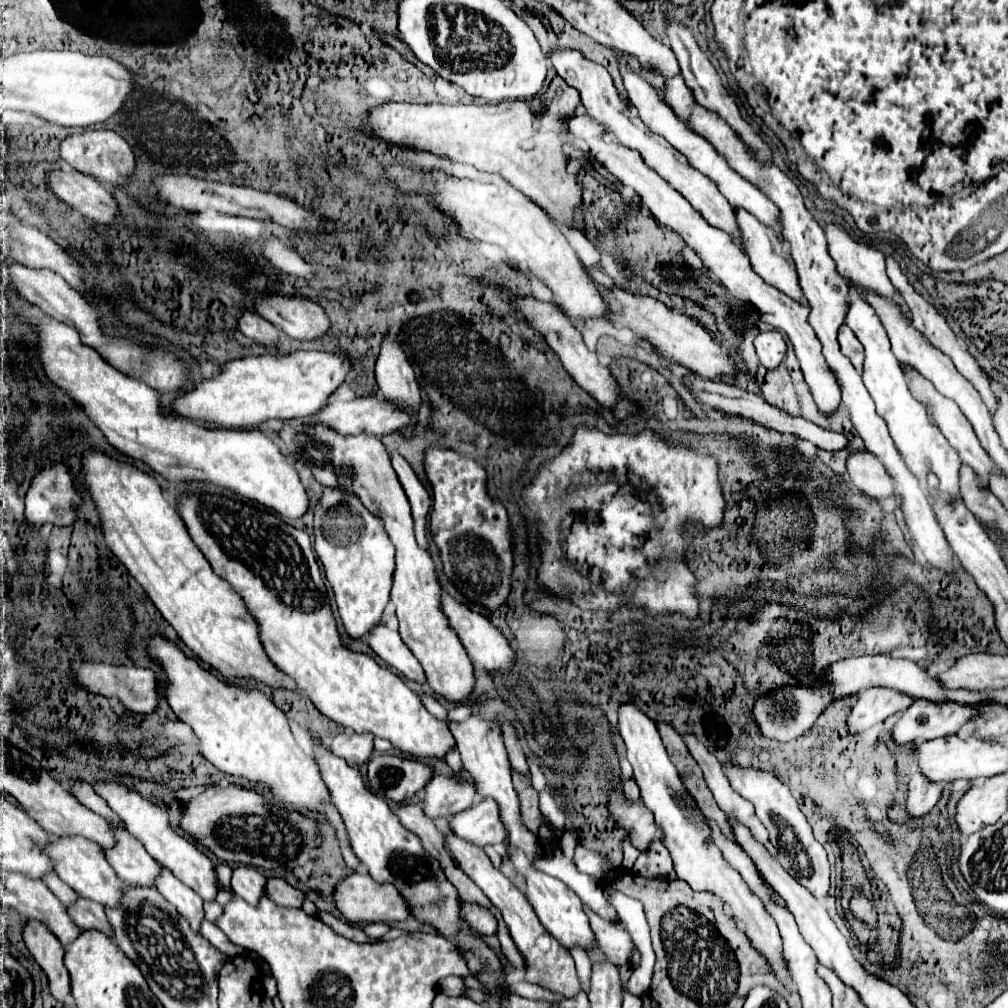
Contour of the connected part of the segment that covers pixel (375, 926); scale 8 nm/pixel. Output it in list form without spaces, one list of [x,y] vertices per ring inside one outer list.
[[[371,923],[364,926],[362,930],[370,937],[381,938],[390,930],[390,927],[385,923]]]

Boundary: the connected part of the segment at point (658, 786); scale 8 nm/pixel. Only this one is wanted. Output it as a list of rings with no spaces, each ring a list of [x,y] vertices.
[[[623,703],[619,705],[619,733],[627,745],[627,759],[633,765],[633,773],[635,779],[641,787],[641,799],[643,803],[655,813],[655,819],[659,821],[659,827],[663,827],[665,833],[665,847],[669,849],[671,857],[673,857],[673,865],[675,865],[675,873],[679,879],[687,881],[693,889],[705,889],[711,891],[715,895],[719,895],[725,905],[733,911],[733,915],[743,923],[745,927],[745,935],[749,937],[751,945],[761,951],[773,973],[783,979],[789,981],[787,975],[787,967],[783,963],[783,957],[779,955],[779,947],[781,947],[781,939],[779,939],[779,931],[775,927],[775,921],[771,919],[771,915],[767,915],[767,911],[763,909],[763,903],[759,901],[759,897],[751,895],[749,887],[743,885],[743,879],[739,877],[739,873],[731,867],[727,867],[727,863],[723,863],[723,859],[719,857],[717,847],[707,847],[705,839],[709,835],[707,827],[701,821],[701,815],[695,815],[695,821],[687,821],[677,805],[677,797],[683,797],[687,801],[687,805],[693,809],[695,801],[691,799],[691,795],[685,791],[683,783],[679,781],[679,773],[673,767],[673,763],[669,761],[665,747],[661,743],[661,737],[657,733],[655,723],[633,703]]]

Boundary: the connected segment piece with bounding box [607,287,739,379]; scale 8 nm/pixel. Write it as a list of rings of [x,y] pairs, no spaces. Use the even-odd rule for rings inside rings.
[[[617,287],[609,289],[607,299],[609,299],[609,307],[611,307],[609,321],[617,329],[621,329],[621,327],[633,329],[643,341],[647,341],[659,353],[663,367],[676,378],[681,379],[683,373],[686,373],[687,369],[691,369],[709,379],[723,379],[723,377],[737,379],[739,369],[735,365],[735,359],[729,357],[727,351],[723,351],[723,347],[713,341],[711,333],[695,319],[691,319],[687,315],[671,315],[661,301],[643,297],[643,295],[631,295]],[[613,309],[621,309],[623,313],[619,315]]]

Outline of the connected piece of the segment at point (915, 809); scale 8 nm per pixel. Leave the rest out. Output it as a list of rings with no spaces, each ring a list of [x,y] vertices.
[[[921,771],[913,773],[909,781],[909,797],[907,797],[907,813],[909,817],[923,817],[927,815],[933,805],[941,799],[943,783],[935,783],[927,779]]]

